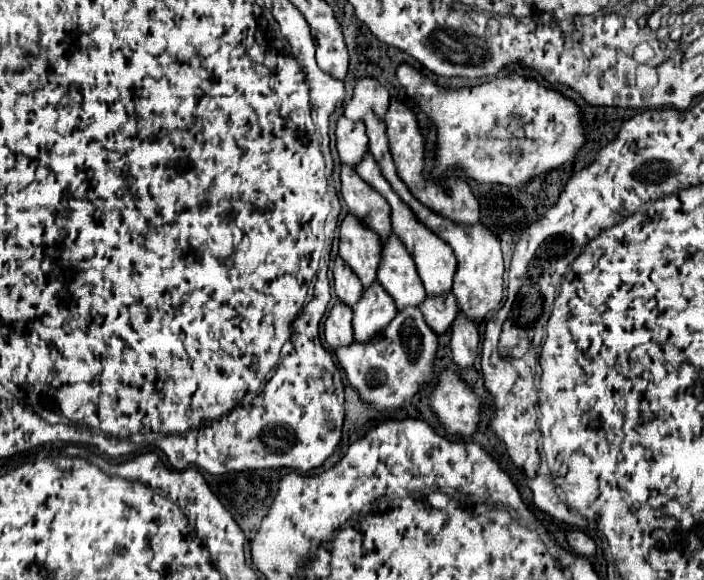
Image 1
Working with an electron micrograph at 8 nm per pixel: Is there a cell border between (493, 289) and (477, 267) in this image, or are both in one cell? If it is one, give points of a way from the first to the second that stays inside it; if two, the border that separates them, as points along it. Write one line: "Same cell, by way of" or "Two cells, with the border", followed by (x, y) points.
Same cell, by way of (482, 278)

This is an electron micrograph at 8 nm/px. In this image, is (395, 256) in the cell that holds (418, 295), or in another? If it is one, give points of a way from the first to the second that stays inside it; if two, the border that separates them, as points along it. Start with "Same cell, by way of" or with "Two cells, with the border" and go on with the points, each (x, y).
Same cell, by way of (411, 273)

